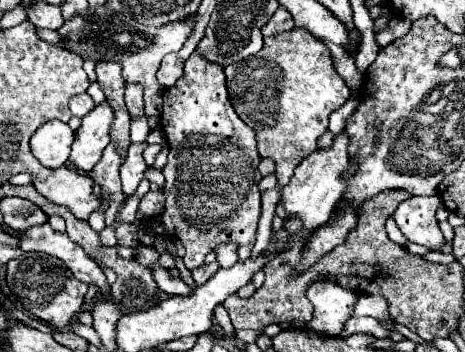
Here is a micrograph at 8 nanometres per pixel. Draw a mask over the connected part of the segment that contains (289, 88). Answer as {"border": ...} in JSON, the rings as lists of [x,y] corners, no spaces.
{"border":[[[306,28],[268,36],[256,56],[230,64],[224,70],[236,114],[254,128],[260,156],[276,162],[278,186],[262,192],[262,216],[252,250],[252,258],[256,258],[272,238],[272,218],[282,196],[281,188],[290,182],[294,168],[316,148],[316,140],[328,130],[328,116],[350,98],[350,88],[334,70],[330,50]]]}

